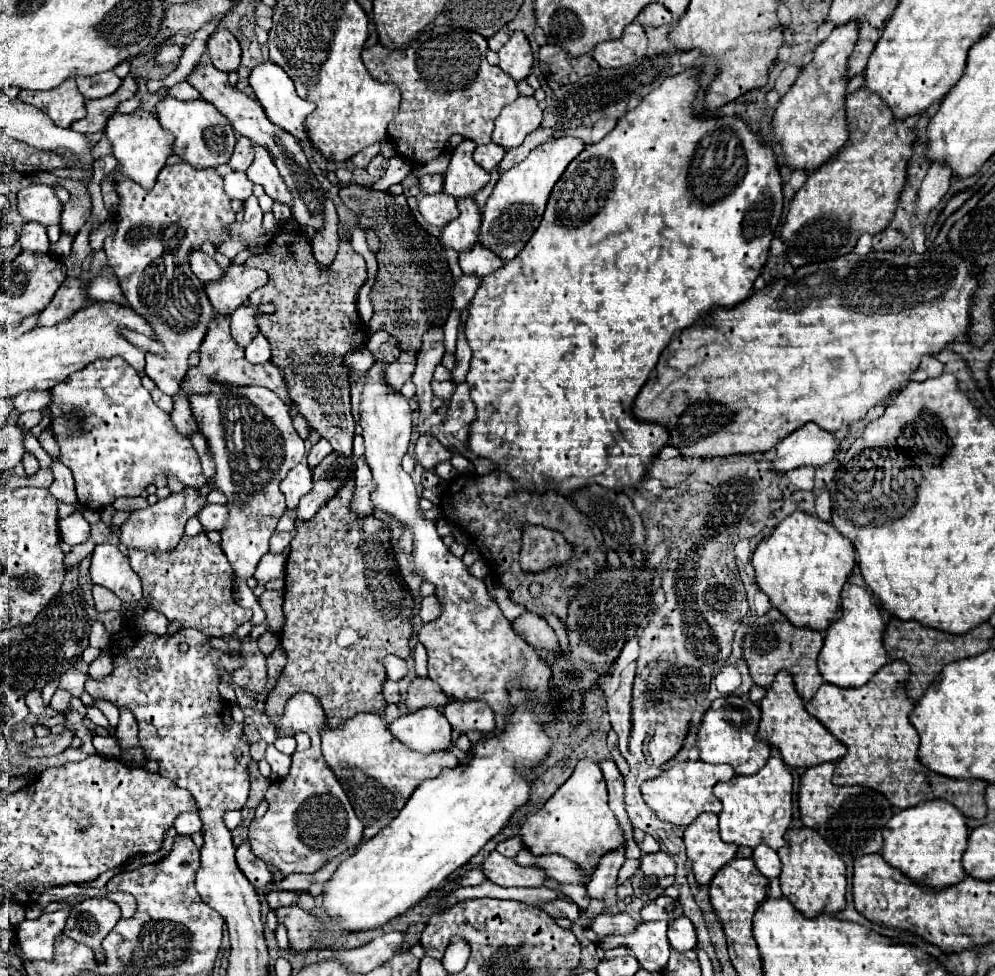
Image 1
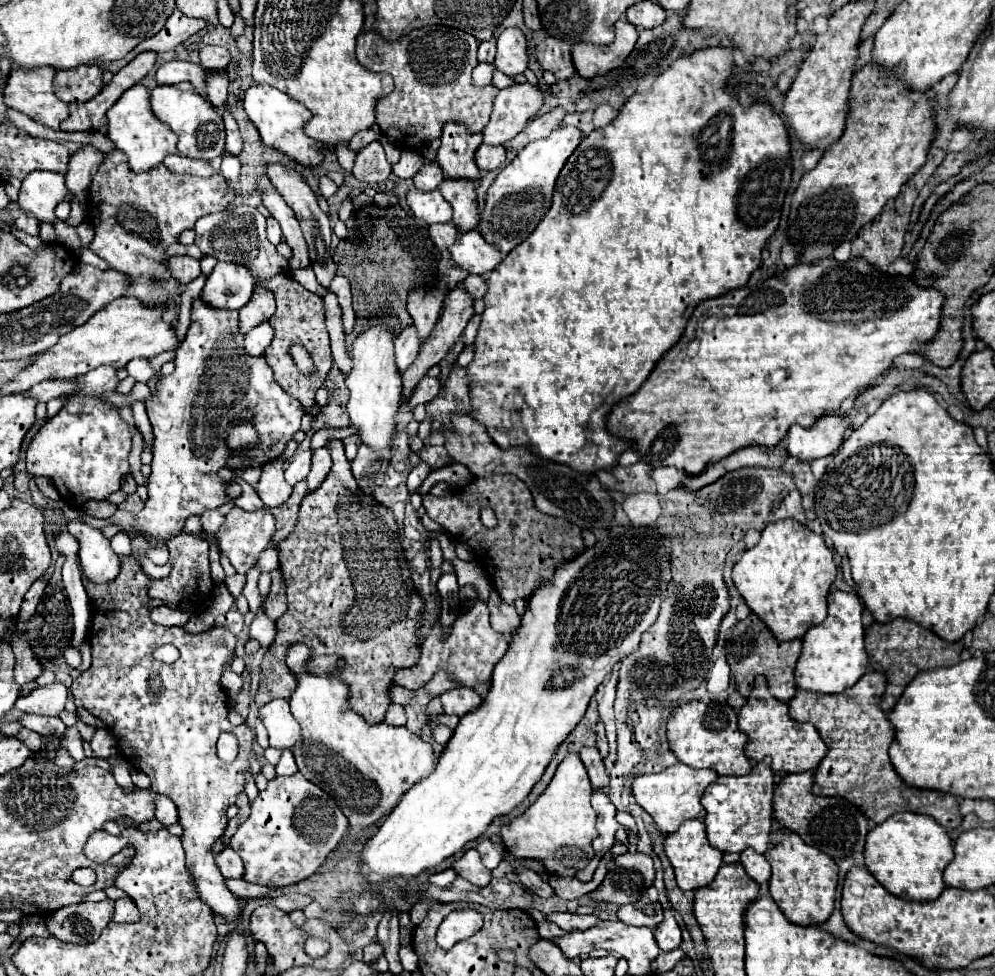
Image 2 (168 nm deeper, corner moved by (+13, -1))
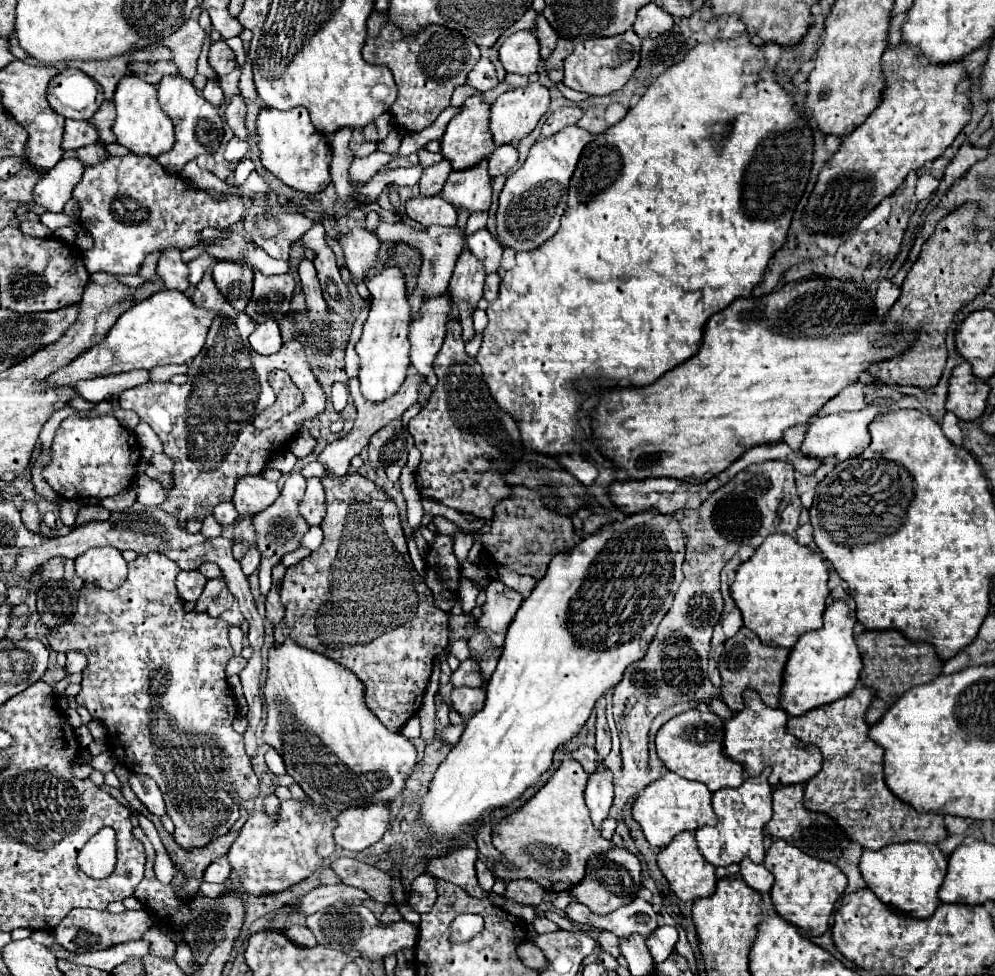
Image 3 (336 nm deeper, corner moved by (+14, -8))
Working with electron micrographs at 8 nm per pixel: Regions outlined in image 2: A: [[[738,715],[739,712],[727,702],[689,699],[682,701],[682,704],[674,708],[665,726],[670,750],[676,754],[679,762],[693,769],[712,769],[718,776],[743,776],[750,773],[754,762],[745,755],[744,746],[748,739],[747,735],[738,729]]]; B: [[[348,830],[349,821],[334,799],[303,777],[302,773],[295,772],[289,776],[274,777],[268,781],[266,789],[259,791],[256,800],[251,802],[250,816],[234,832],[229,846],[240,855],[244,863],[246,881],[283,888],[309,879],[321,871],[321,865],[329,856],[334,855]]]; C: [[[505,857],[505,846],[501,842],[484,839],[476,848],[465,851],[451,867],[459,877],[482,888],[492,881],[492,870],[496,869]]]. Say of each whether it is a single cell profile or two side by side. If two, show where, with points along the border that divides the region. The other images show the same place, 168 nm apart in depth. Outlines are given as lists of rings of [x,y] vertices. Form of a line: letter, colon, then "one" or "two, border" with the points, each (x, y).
A: one
B: one
C: two, border (474, 848), (477, 850), (480, 860), (491, 870)

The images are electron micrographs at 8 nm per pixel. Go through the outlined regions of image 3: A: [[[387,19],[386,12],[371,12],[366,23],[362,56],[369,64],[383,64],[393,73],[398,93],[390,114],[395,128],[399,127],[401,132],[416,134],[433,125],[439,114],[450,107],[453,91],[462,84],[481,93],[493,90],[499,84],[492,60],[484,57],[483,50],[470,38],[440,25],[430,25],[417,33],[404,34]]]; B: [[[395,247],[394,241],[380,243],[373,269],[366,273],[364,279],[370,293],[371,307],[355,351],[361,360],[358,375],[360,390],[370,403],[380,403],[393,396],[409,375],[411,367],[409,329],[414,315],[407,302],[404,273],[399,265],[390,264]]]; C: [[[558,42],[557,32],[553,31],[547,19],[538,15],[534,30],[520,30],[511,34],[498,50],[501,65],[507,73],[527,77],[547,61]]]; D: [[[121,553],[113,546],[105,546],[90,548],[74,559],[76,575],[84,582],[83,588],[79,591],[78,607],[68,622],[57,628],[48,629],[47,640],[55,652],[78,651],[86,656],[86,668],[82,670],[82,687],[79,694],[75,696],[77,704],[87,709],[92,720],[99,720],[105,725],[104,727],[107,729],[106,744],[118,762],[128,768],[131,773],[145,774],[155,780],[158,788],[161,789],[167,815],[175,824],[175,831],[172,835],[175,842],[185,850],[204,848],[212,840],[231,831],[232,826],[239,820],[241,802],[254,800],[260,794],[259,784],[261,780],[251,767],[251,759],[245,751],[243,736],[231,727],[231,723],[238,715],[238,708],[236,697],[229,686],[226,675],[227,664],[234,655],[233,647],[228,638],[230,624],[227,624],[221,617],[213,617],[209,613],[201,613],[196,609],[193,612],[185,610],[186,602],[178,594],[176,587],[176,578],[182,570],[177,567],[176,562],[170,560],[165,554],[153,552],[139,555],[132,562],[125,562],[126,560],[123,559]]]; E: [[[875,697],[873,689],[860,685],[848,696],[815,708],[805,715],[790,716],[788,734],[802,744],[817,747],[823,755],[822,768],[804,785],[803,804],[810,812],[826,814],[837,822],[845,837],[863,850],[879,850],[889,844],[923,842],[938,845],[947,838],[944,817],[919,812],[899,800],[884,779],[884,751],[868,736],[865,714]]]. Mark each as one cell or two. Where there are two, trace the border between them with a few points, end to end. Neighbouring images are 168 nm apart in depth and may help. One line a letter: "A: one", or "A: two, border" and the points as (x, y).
A: two, border (483, 56), (472, 66), (466, 75), (466, 83)
B: one
C: two, border (534, 30), (539, 41), (540, 56), (543, 60)
D: two, border (128, 562), (124, 581), (114, 589), (110, 590), (92, 583), (84, 583)
E: one

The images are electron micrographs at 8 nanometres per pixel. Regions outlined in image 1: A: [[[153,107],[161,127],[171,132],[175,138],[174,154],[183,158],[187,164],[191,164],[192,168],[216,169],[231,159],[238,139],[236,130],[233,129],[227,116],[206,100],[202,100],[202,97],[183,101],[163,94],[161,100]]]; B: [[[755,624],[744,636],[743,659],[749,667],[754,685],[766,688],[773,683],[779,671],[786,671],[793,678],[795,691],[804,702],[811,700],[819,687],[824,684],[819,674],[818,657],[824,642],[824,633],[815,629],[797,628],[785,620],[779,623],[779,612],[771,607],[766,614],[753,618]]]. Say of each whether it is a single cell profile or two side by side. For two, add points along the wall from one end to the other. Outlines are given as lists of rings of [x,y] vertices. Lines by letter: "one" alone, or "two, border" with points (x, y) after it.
A: one
B: one

